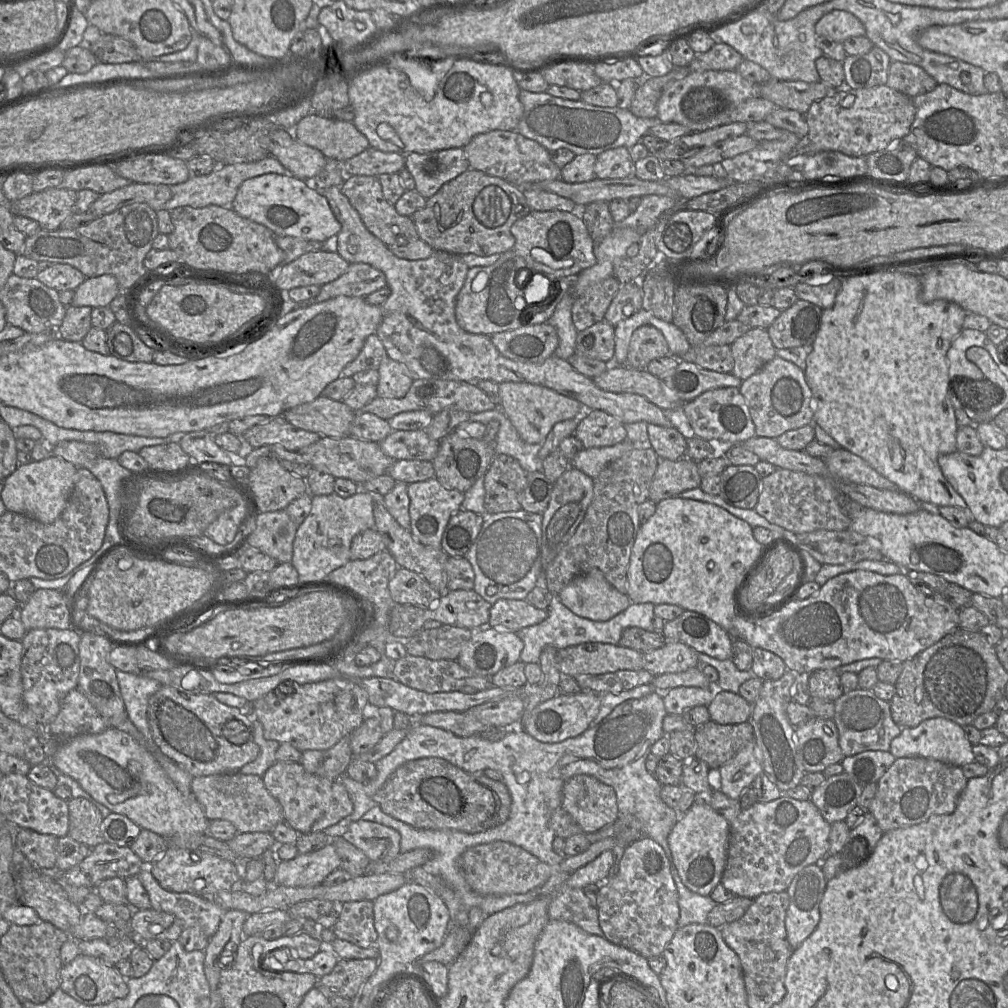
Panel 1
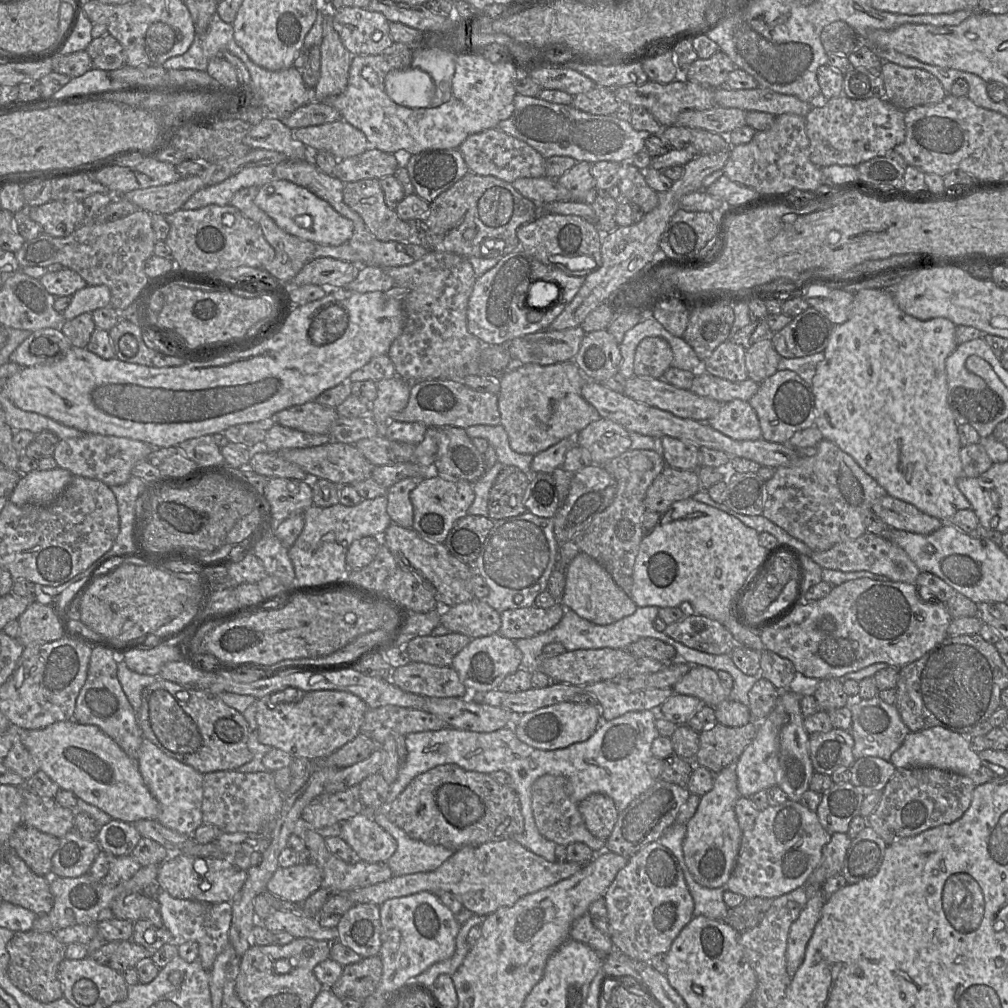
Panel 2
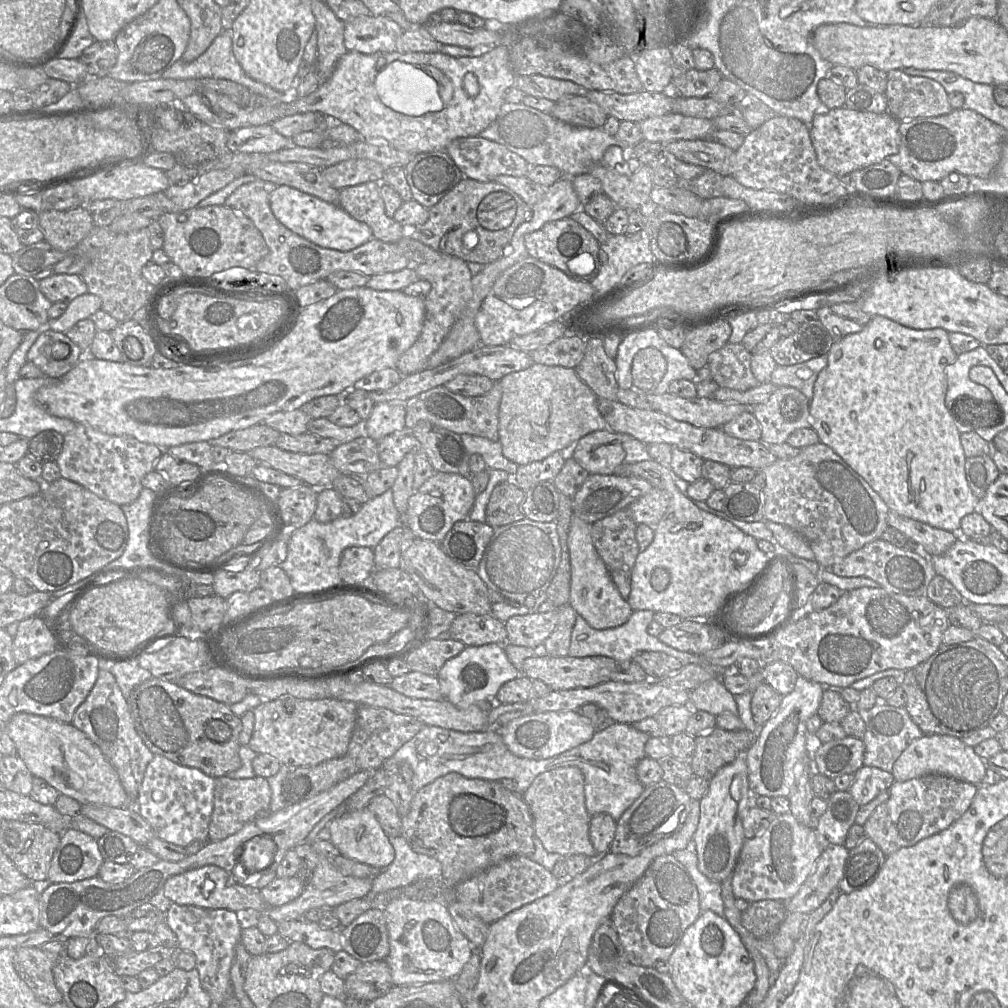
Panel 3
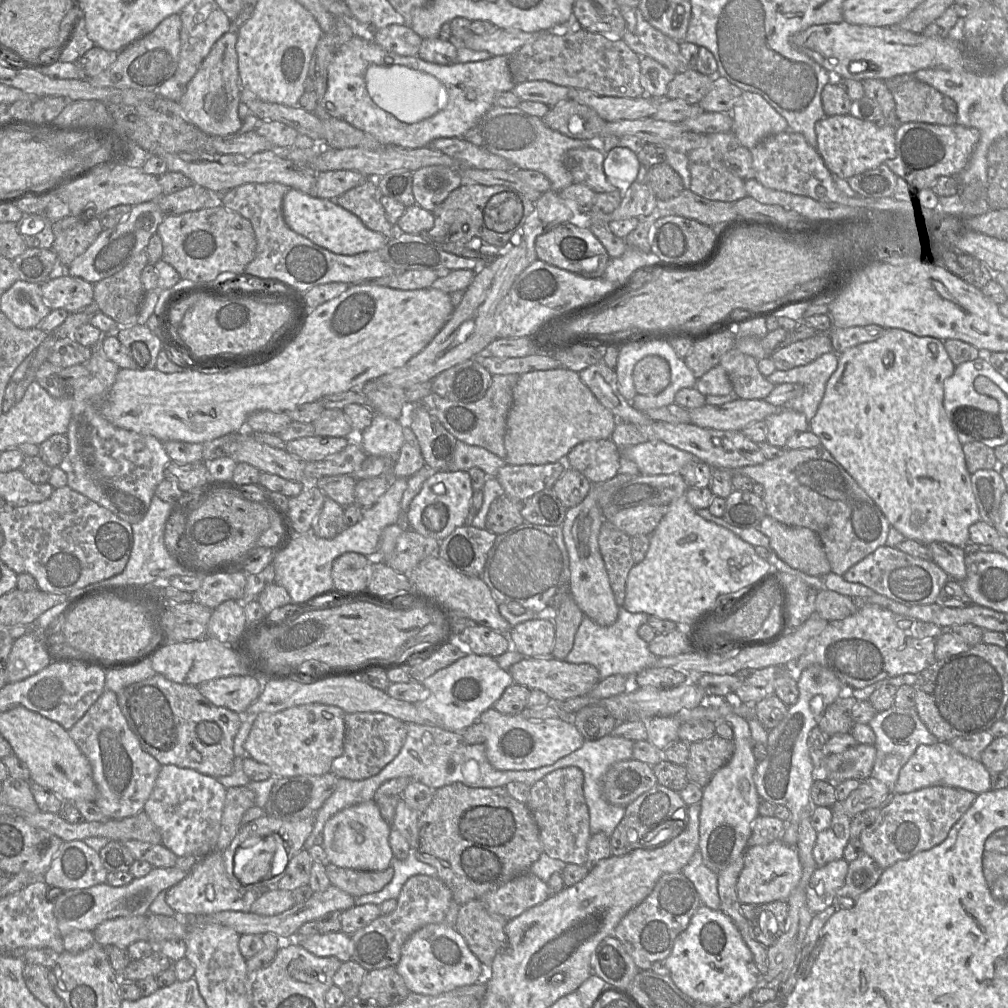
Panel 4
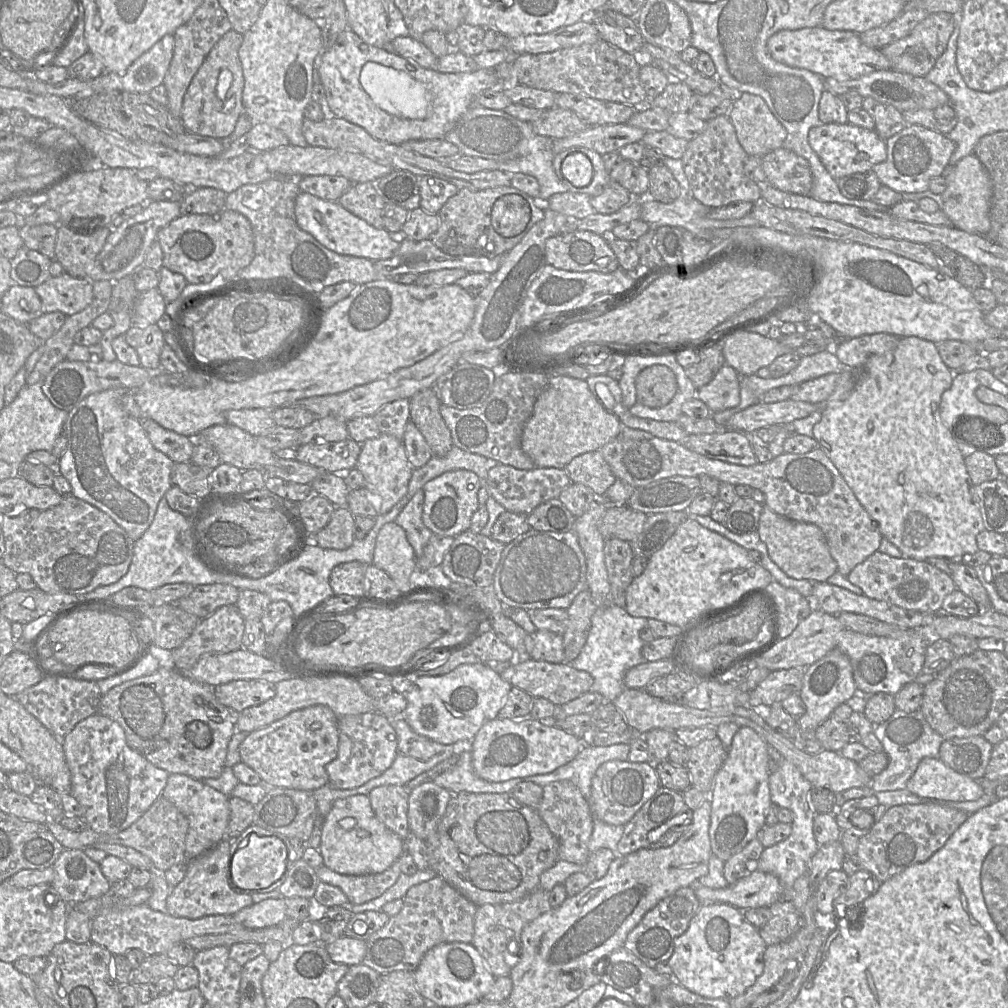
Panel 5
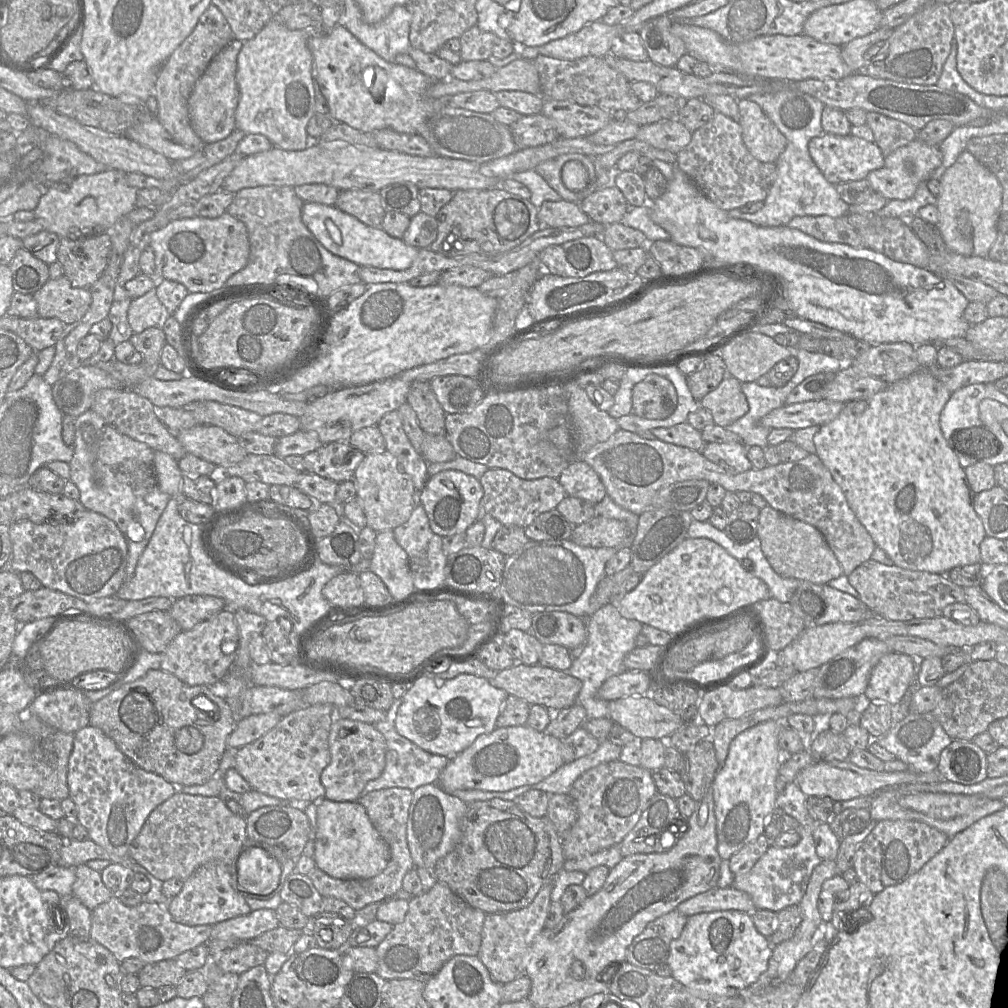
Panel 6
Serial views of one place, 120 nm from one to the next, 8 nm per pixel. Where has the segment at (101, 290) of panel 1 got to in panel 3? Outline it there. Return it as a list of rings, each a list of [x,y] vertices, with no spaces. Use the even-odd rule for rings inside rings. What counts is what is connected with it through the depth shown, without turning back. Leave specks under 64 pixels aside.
[[[87,292],[73,299],[68,304],[66,311],[57,319],[50,320],[47,327],[54,331],[65,333],[78,321],[90,318],[101,309],[101,306],[101,299]]]

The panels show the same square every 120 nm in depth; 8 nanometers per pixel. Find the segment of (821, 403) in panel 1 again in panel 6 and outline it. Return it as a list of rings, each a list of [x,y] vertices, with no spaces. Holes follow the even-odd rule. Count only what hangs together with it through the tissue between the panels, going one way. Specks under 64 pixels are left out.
[[[924,343],[915,349],[921,370],[888,384],[869,399],[845,403],[833,421],[821,426],[813,441],[817,456],[842,489],[848,505],[894,565],[946,574],[956,567],[980,563],[980,544],[987,534],[974,509],[974,493],[964,468],[941,431],[940,414],[952,393],[929,371],[937,365],[938,348]]]

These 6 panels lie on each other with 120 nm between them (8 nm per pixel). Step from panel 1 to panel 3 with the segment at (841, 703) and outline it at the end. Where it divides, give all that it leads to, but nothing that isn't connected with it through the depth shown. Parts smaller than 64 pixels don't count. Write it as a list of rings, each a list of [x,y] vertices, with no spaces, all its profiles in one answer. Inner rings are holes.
[[[879,701],[869,710],[859,711],[866,729],[862,741],[865,745],[863,765],[892,773],[893,765],[907,746],[924,733],[913,722],[905,707],[893,707]]]

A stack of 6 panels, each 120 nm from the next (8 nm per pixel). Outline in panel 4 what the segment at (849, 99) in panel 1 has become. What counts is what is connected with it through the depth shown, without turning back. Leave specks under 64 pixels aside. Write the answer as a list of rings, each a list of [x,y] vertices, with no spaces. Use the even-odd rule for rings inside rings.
[[[850,114],[825,116],[815,124],[817,152],[825,166],[842,179],[875,168],[896,156],[895,130],[891,122],[871,122]]]

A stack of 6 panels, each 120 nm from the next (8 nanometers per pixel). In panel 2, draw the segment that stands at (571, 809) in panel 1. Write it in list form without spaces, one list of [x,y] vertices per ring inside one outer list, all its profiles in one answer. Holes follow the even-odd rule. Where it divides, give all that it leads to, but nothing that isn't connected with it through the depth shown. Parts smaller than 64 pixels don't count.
[[[594,793],[578,803],[578,810],[588,831],[606,841],[619,816],[614,801],[605,794]]]

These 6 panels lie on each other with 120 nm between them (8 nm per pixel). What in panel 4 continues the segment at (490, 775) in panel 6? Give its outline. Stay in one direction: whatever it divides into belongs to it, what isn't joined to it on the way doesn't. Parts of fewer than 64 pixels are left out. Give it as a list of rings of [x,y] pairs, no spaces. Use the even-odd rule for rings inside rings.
[[[494,707],[484,711],[479,720],[487,728],[487,759],[497,770],[533,770],[549,766],[585,743],[585,738],[575,725],[565,721],[530,720],[520,715],[504,715]]]

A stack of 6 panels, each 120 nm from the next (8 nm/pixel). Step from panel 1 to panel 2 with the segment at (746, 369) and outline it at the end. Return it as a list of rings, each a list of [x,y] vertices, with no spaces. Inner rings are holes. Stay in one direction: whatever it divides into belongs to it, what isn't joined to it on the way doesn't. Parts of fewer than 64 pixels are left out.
[[[770,338],[758,340],[745,351],[748,378],[760,384],[778,371],[781,358]]]

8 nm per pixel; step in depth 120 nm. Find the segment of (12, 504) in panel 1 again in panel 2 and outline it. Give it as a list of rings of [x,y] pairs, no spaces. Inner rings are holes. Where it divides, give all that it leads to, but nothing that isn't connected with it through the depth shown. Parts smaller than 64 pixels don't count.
[[[60,467],[36,469],[21,476],[8,497],[16,505],[47,505],[56,500],[72,480],[72,474]]]

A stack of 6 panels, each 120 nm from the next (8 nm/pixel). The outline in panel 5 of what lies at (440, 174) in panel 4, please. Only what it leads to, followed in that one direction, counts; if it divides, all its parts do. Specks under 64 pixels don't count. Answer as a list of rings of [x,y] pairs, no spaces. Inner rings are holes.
[[[418,176],[420,207],[429,214],[437,215],[449,198],[456,195],[459,188],[440,178]]]

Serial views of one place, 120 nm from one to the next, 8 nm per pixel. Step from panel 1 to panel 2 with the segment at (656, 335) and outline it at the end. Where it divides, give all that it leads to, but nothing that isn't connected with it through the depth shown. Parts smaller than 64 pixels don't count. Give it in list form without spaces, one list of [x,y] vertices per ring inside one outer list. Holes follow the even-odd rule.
[[[655,336],[642,339],[633,356],[633,373],[639,377],[662,378],[671,367],[672,351],[668,343]]]

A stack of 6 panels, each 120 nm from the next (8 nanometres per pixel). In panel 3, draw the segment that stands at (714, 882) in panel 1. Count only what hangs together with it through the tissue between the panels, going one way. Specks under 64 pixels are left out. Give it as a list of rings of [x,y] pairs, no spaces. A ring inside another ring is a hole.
[[[743,751],[739,753],[733,762],[725,765],[716,772],[716,774],[710,779],[707,794],[699,801],[699,822],[692,841],[696,846],[698,869],[711,881],[722,883],[730,874],[733,873],[739,853],[744,841],[746,840],[744,837],[742,820],[748,808],[755,807],[754,801],[758,796],[749,789],[747,773],[747,752]]]

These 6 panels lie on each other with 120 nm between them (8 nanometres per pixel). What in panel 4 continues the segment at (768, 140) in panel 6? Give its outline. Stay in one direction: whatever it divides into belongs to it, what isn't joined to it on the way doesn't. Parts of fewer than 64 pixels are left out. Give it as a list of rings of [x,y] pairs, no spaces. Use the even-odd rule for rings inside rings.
[[[743,91],[731,110],[733,132],[740,145],[751,150],[768,136],[788,130],[788,123],[760,94]]]

